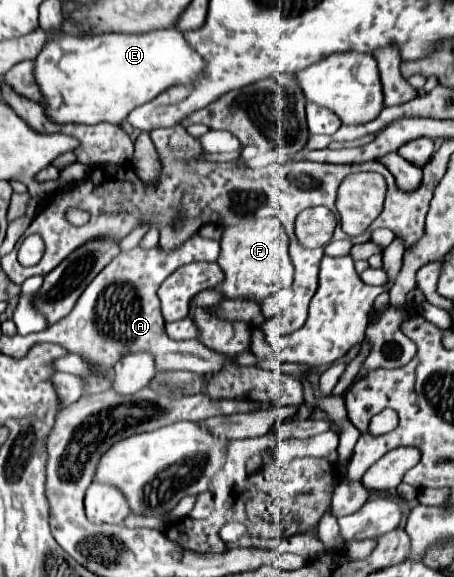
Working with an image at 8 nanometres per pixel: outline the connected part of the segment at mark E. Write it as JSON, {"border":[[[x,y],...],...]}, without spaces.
{"border":[[[159,30],[147,34],[101,34],[73,38],[67,34],[53,36],[43,52],[35,58],[35,82],[45,98],[45,116],[51,122],[67,124],[121,124],[127,114],[155,98],[163,88],[191,82],[203,70],[203,58],[187,44],[179,30]]]}

